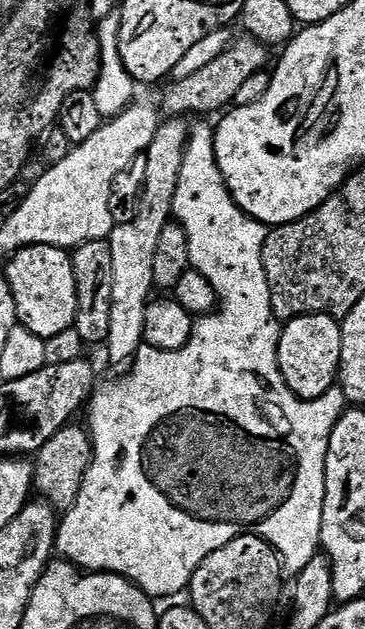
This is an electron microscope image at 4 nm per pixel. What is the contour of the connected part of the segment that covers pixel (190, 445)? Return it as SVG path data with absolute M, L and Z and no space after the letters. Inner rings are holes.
M211 123L209 125L200 124L197 128L195 125L195 127L191 129L188 137L188 147L184 150L184 161L182 162L182 170L180 171L178 190L174 194L172 215L175 223L181 224L186 230L186 238L190 242L190 258L192 259L191 267L208 279L210 286L216 291L218 307L199 317L199 319L193 323L192 337L190 337L178 350L167 352L166 350L158 350L157 348L142 346L136 351L136 355L132 357L130 367L127 369L129 372L126 373L121 380L108 380L105 384L97 383L95 387L93 387L90 399L86 404L86 411L88 410L86 429L88 435L91 436L92 441L92 460L89 462L84 480L81 482L81 489L78 490L77 500L74 502L71 509L63 513L62 519L59 521L56 530L56 552L59 553L63 559L67 560L68 563L75 564L77 568L85 572L113 572L116 576L126 576L136 585L136 587L141 588L149 598L157 598L156 596L176 596L179 592L183 593L185 589L187 589L190 581L192 581L194 570L198 570L198 566L202 566L204 559L206 559L206 557L208 557L214 550L226 546L226 542L230 542L239 536L261 536L271 548L274 548L279 552L280 563L289 577L294 578L302 570L306 570L306 565L308 565L321 551L320 531L322 530L322 502L324 501L324 495L326 494L326 450L330 446L330 434L334 430L338 418L344 412L346 407L344 392L339 386L333 386L329 392L322 394L316 400L301 400L300 397L295 396L295 394L288 389L286 382L280 377L280 367L278 366L278 342L280 341L281 325L278 323L276 316L272 313L272 307L270 306L270 286L266 282L266 270L264 269L264 263L262 262L262 250L264 249L264 243L268 237L269 229L265 227L265 225L259 224L258 221L252 219L251 216L247 216L246 213L244 213L244 211L242 211L242 209L240 209L240 207L234 202L232 192L228 188L228 183L224 181L224 175L216 161L216 133ZM252 356L268 356L268 364L252 364ZM252 376L279 376L279 378L276 380L252 380Z

